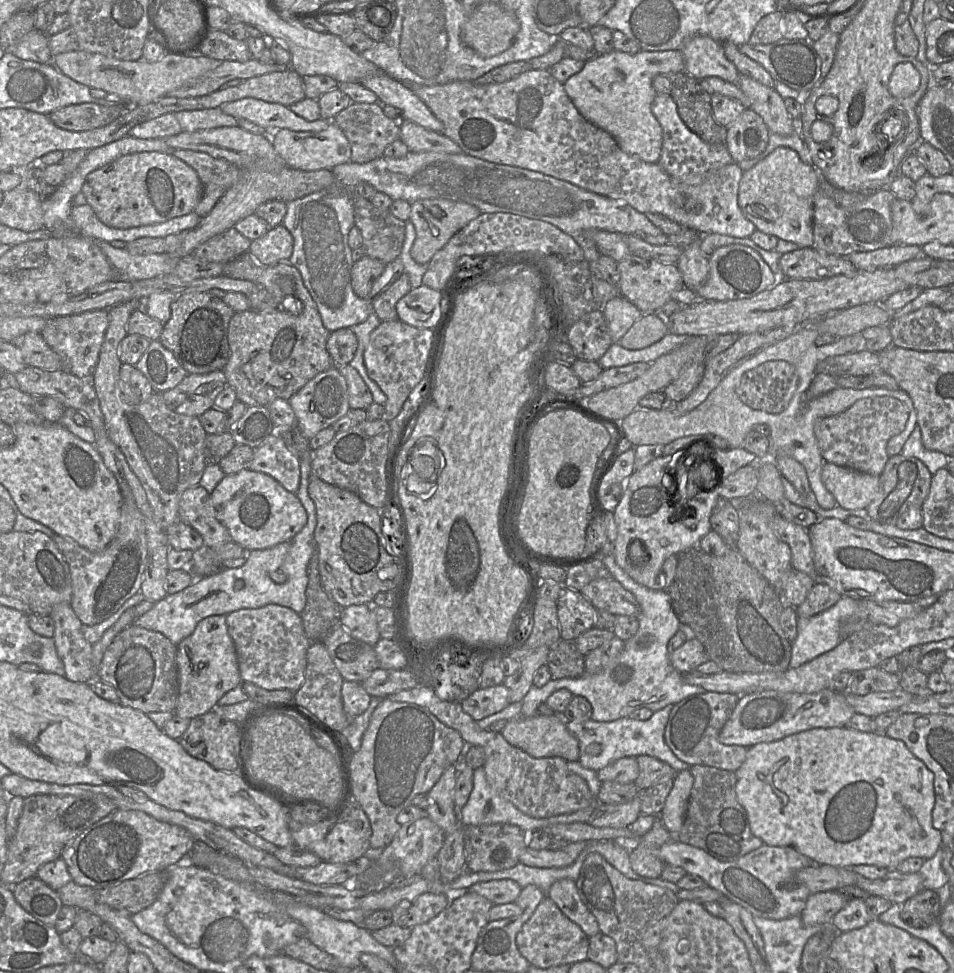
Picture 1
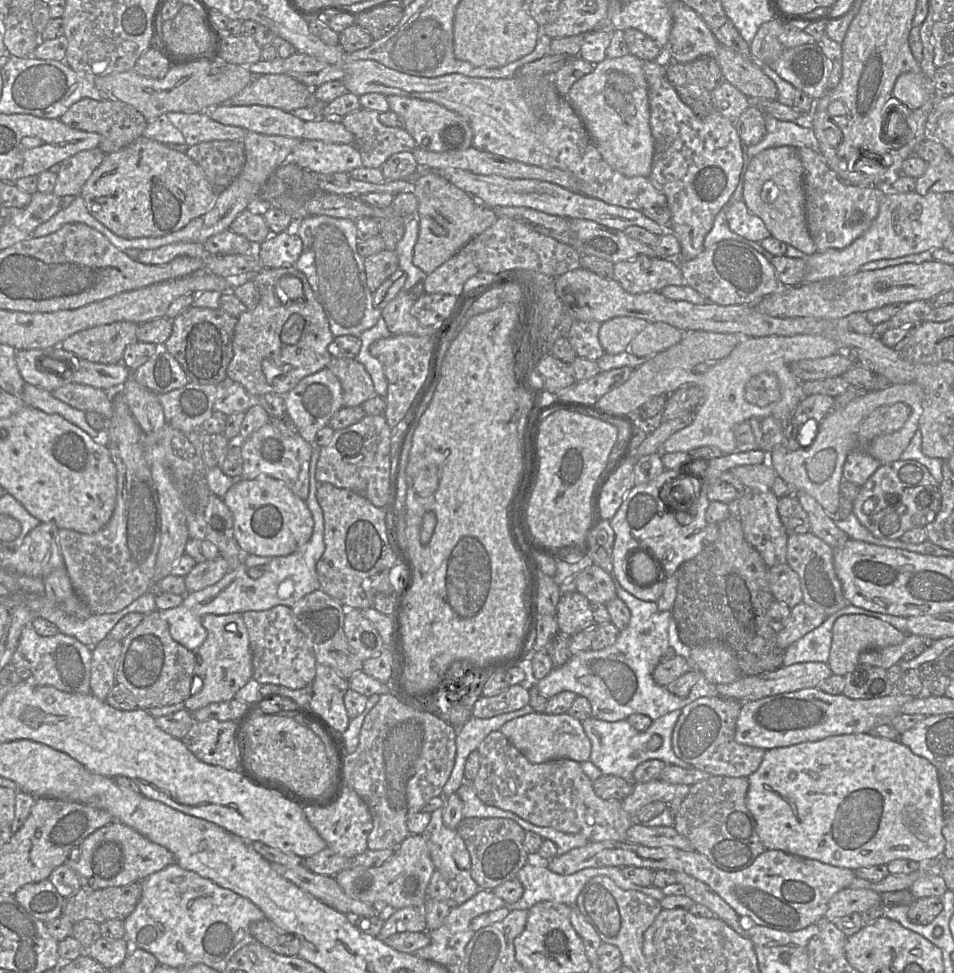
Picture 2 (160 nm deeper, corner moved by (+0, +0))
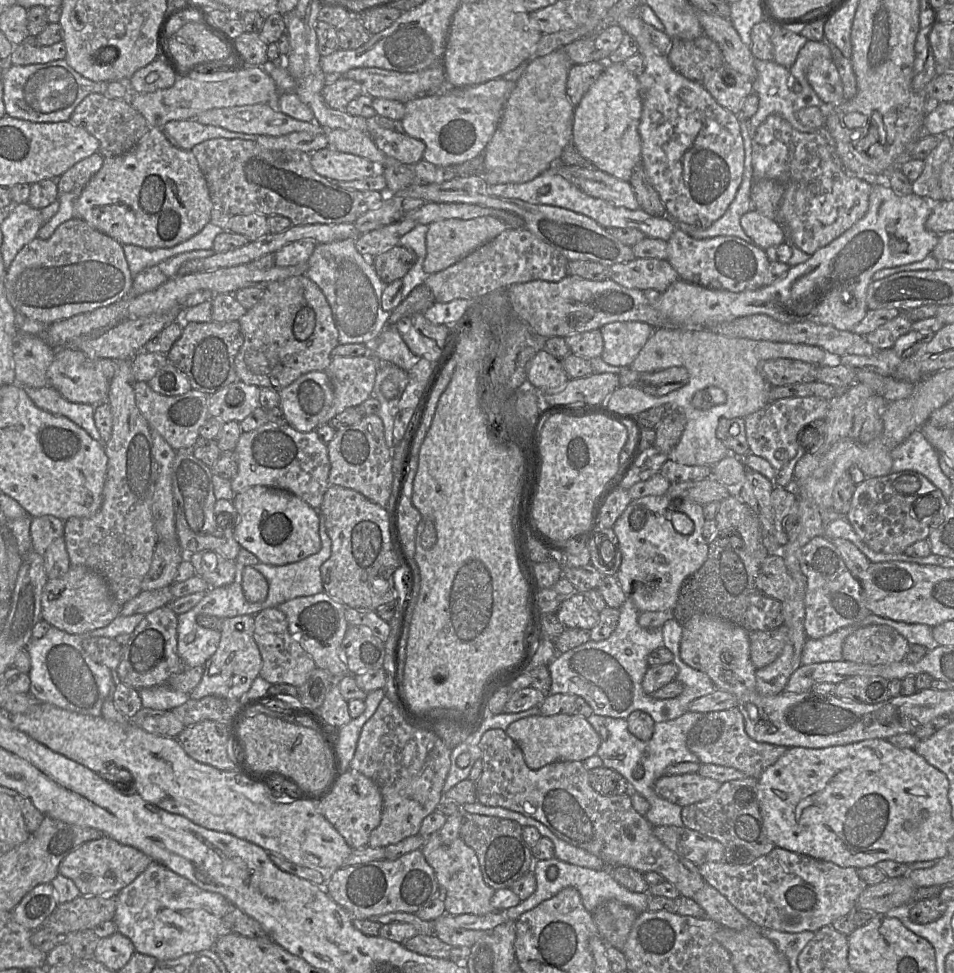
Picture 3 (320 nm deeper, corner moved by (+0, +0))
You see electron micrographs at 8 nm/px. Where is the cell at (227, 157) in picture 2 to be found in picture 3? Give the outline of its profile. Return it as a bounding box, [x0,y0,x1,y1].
[191,138,386,225]

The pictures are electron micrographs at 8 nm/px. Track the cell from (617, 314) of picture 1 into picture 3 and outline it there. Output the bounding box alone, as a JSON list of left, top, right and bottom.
[600,321,655,367]

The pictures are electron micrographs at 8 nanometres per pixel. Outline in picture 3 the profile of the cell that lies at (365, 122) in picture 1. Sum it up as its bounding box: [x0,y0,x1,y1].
[367,117,425,166]

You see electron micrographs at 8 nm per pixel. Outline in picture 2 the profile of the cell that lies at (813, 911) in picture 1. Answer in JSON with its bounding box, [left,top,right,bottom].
[824,888,881,921]

